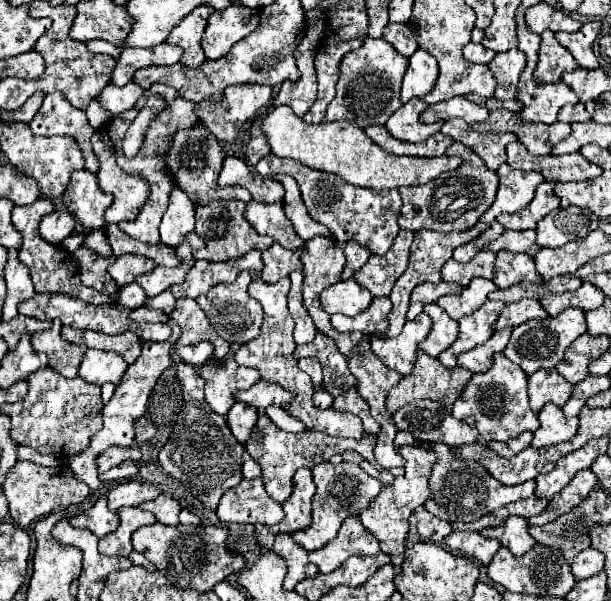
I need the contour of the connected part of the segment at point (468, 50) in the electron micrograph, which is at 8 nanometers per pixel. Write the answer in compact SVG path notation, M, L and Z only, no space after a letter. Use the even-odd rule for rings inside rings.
M468 43L464 47L464 57L470 61L470 63L490 63L492 57L496 53L492 49L486 49L482 43Z

